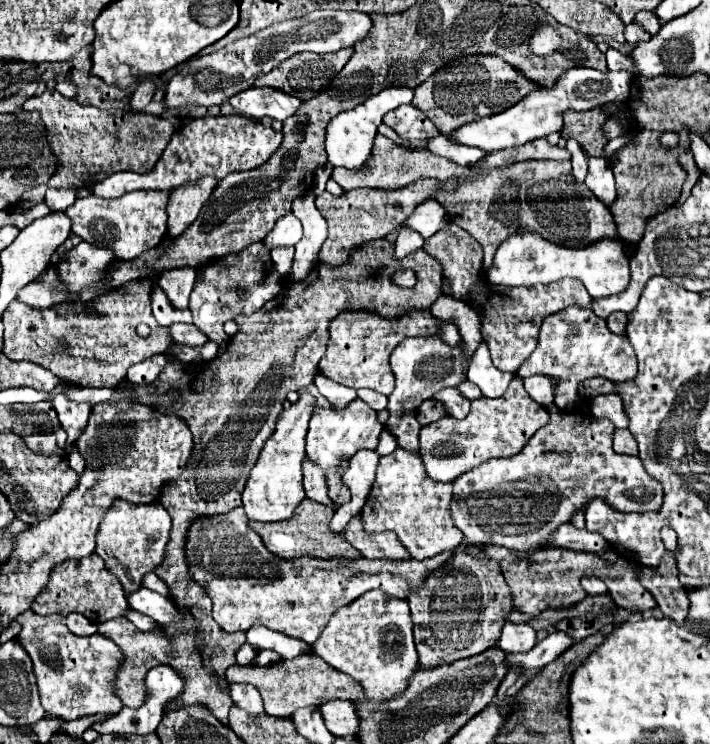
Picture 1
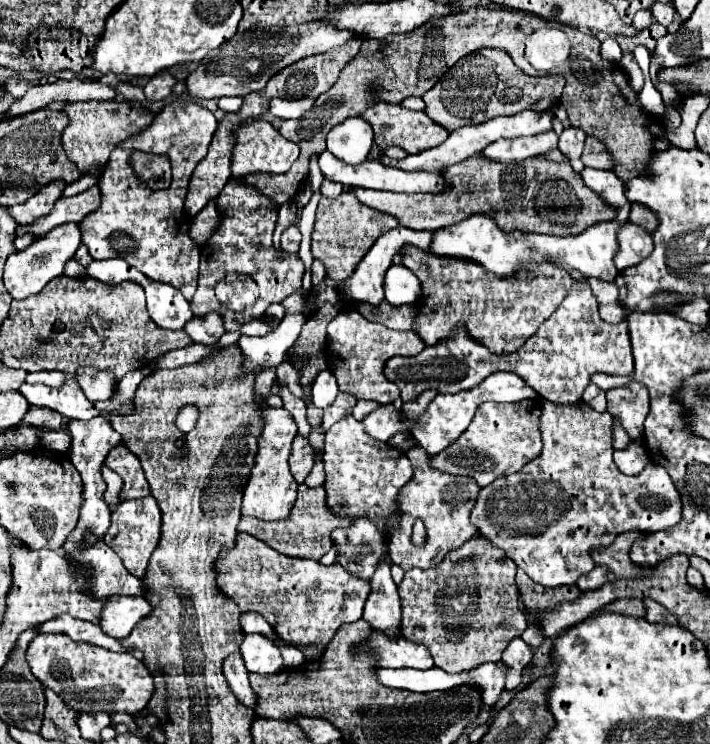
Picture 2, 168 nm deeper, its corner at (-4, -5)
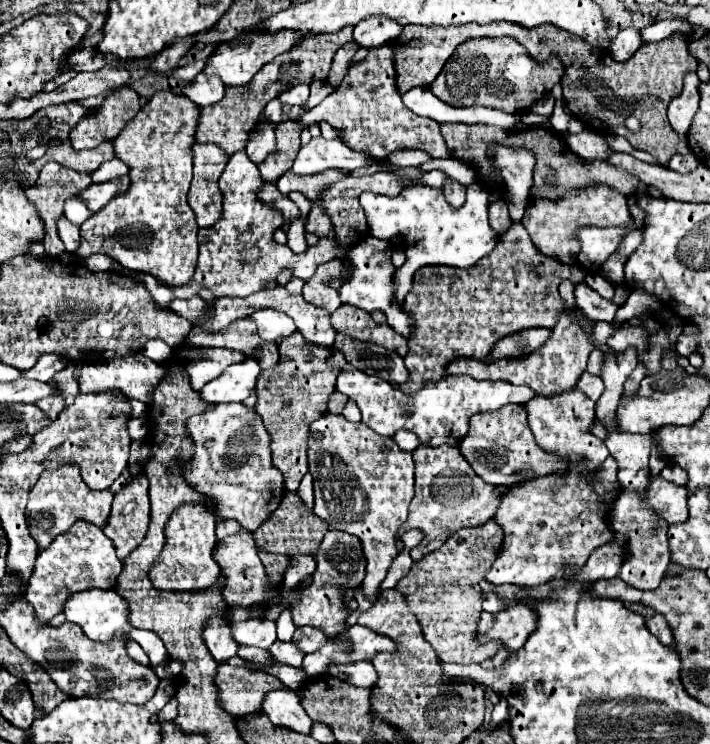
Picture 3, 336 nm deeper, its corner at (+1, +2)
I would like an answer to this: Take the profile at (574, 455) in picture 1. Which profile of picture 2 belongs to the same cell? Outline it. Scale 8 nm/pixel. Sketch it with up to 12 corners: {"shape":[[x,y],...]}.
{"shape":[[543,401],[541,455],[483,487],[471,523],[543,587],[681,521],[665,467],[583,401]]}

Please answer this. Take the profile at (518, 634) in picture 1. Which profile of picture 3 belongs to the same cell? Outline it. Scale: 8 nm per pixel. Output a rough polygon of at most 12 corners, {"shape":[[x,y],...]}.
{"shape":[[506,698],[492,710],[492,726],[498,726],[508,718]]}

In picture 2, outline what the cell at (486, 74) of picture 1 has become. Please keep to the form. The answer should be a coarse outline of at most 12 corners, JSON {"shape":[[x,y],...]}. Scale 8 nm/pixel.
{"shape":[[503,49],[461,57],[423,95],[447,131],[559,103]]}

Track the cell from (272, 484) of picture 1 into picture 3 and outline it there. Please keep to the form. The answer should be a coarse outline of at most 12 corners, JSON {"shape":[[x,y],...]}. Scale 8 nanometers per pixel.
{"shape":[[242,402],[188,418],[188,482],[256,530],[286,494]]}

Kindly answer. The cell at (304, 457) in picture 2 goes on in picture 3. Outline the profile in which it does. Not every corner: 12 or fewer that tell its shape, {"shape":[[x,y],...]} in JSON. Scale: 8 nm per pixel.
{"shape":[[296,330],[256,382],[288,492],[308,472],[310,424],[338,370]]}

